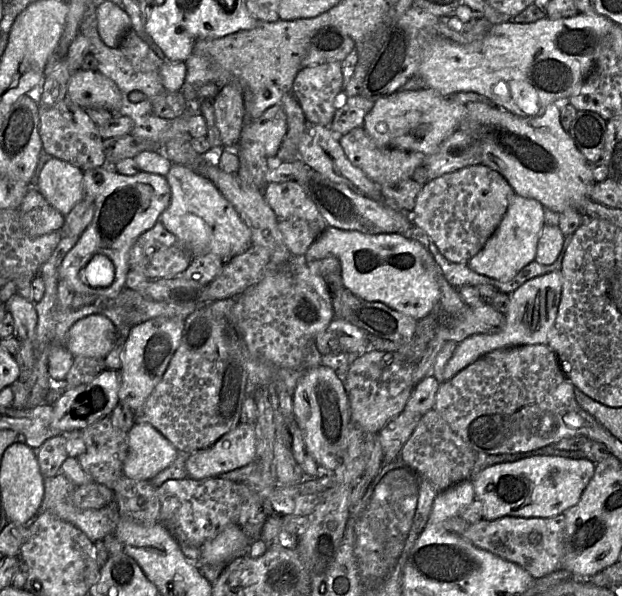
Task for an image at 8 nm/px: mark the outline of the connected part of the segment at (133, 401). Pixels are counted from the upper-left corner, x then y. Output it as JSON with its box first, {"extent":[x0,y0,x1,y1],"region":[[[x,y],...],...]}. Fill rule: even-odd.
{"extent":[119,317,185,413],"region":[[[156,317],[131,328],[125,343],[123,364],[120,369],[119,402],[126,404],[134,413],[141,409],[161,381],[180,344],[184,327],[185,321],[183,320]]]}

